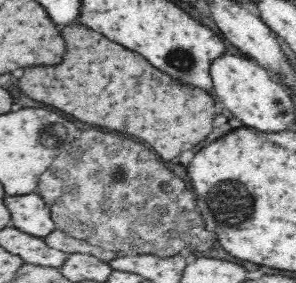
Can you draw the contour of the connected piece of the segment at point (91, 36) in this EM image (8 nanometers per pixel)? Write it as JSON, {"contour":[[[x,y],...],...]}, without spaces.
{"contour":[[[70,24],[62,30],[62,36],[66,40],[66,56],[60,66],[30,66],[24,70],[20,88],[26,96],[60,108],[86,124],[140,136],[164,160],[180,156],[212,132],[216,114],[212,94],[170,78],[140,54],[108,42],[108,38],[88,30],[86,25]]]}

